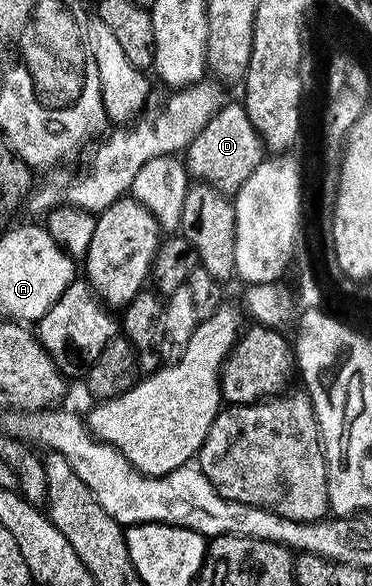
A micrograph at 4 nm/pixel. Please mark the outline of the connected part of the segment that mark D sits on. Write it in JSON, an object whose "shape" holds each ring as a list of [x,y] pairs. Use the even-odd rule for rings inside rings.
{"shape":[[[243,105],[221,107],[186,150],[189,176],[196,181],[207,181],[225,193],[237,192],[265,158],[266,148]]]}

